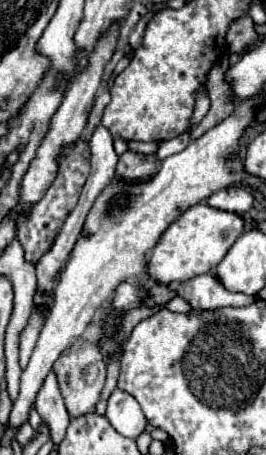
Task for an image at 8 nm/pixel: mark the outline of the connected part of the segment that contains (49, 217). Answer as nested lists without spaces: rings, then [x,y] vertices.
[[[77,139],[75,143],[61,147],[59,155],[57,155],[57,177],[51,183],[51,187],[47,189],[47,193],[43,195],[43,199],[39,199],[39,203],[35,203],[27,213],[21,213],[17,219],[17,239],[23,245],[25,251],[25,261],[29,263],[37,263],[51,247],[53,241],[57,239],[57,233],[63,227],[63,219],[67,219],[67,215],[73,211],[77,199],[79,199],[79,191],[83,189],[83,183],[87,181],[89,175],[89,143],[85,139]]]

